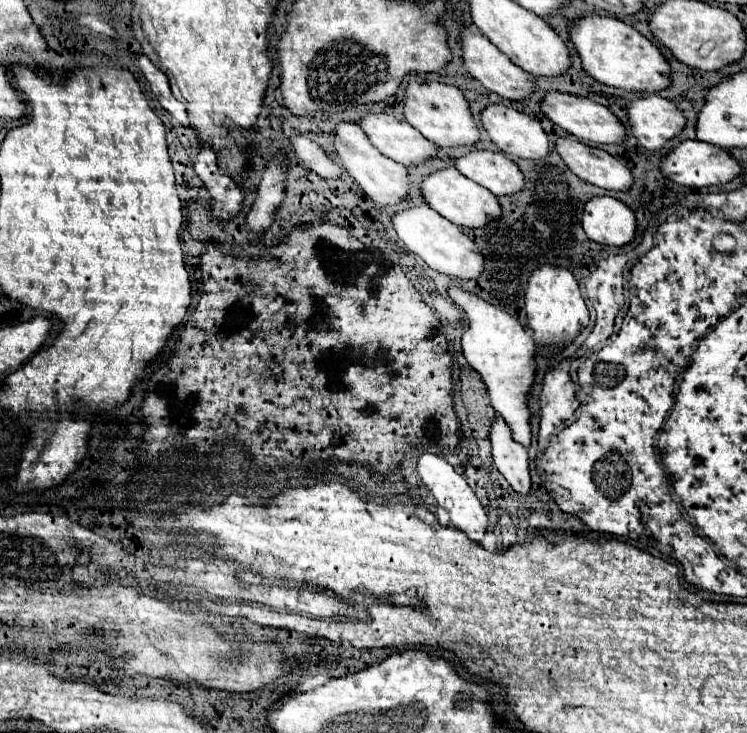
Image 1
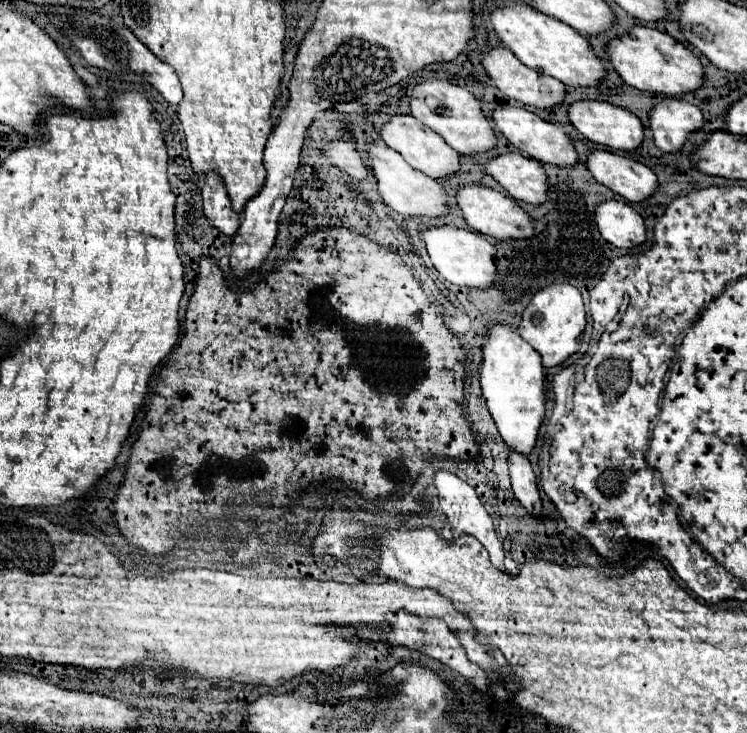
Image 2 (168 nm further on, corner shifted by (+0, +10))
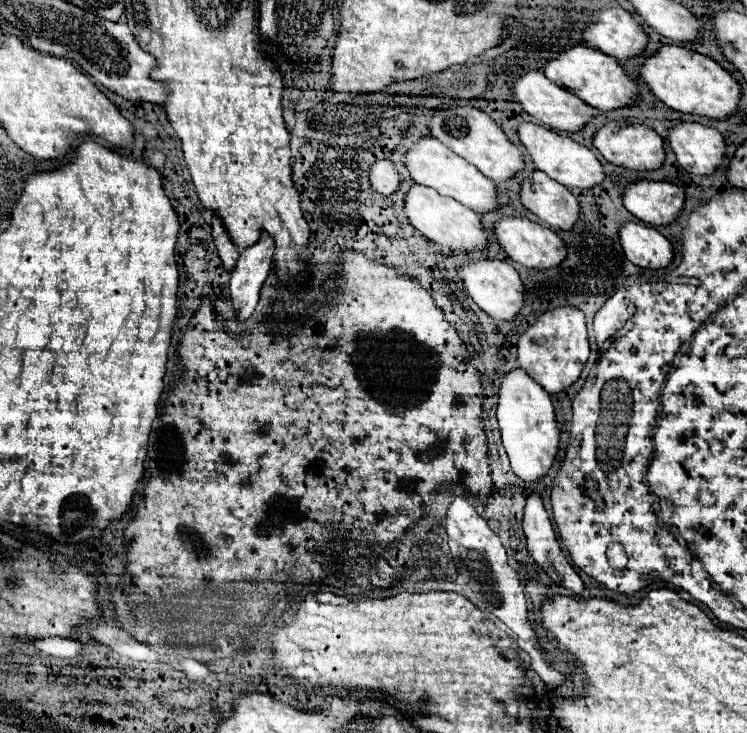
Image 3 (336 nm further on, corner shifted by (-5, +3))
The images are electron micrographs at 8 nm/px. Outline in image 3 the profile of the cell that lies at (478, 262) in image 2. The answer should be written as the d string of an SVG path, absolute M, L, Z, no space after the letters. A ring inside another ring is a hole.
M482 259L482 261L460 267L458 273L464 279L464 287L470 293L470 297L478 303L480 309L484 309L488 315L492 315L492 319L512 321L524 307L524 283L522 283L518 271L510 263Z

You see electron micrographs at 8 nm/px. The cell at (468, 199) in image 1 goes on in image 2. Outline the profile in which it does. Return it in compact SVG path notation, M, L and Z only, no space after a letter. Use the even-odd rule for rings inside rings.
M463 184L457 188L457 194L455 194L455 200L457 200L457 206L459 210L463 212L463 218L465 222L481 232L481 234L489 234L493 238L501 238L501 240L507 240L507 238L529 238L533 236L533 224L531 224L531 218L523 212L523 208L509 196L503 196L499 190L495 188L489 188L489 186L483 186L483 184Z

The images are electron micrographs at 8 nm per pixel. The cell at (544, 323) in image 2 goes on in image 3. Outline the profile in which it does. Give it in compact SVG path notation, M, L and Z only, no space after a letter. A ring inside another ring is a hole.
M558 307L546 311L538 321L518 339L518 363L528 375L540 383L550 395L556 395L574 385L590 355L584 313L574 307Z

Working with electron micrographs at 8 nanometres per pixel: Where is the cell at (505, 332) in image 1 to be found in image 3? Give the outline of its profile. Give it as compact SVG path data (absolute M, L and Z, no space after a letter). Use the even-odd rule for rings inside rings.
M522 369L504 375L498 397L498 423L504 449L510 457L510 467L524 483L534 483L546 477L558 455L560 429L554 417L550 395Z

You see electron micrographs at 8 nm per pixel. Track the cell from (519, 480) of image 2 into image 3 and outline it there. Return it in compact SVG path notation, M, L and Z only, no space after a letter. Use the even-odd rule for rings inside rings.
M532 493L526 501L526 511L524 511L524 535L526 535L526 549L528 553L532 555L532 559L536 561L536 565L542 567L542 571L556 583L556 585L562 585L566 589L570 589L574 595L582 595L584 591L584 583L582 579L578 577L578 573L574 571L574 567L568 563L568 559L564 557L560 545L558 545L558 539L556 539L556 533L552 529L552 523L550 523L550 517L542 505L542 499Z

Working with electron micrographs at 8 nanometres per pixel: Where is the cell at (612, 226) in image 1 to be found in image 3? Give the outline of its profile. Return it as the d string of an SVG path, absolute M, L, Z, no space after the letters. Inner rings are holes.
M626 223L620 229L620 243L626 257L644 269L664 269L674 259L670 241L650 225Z

